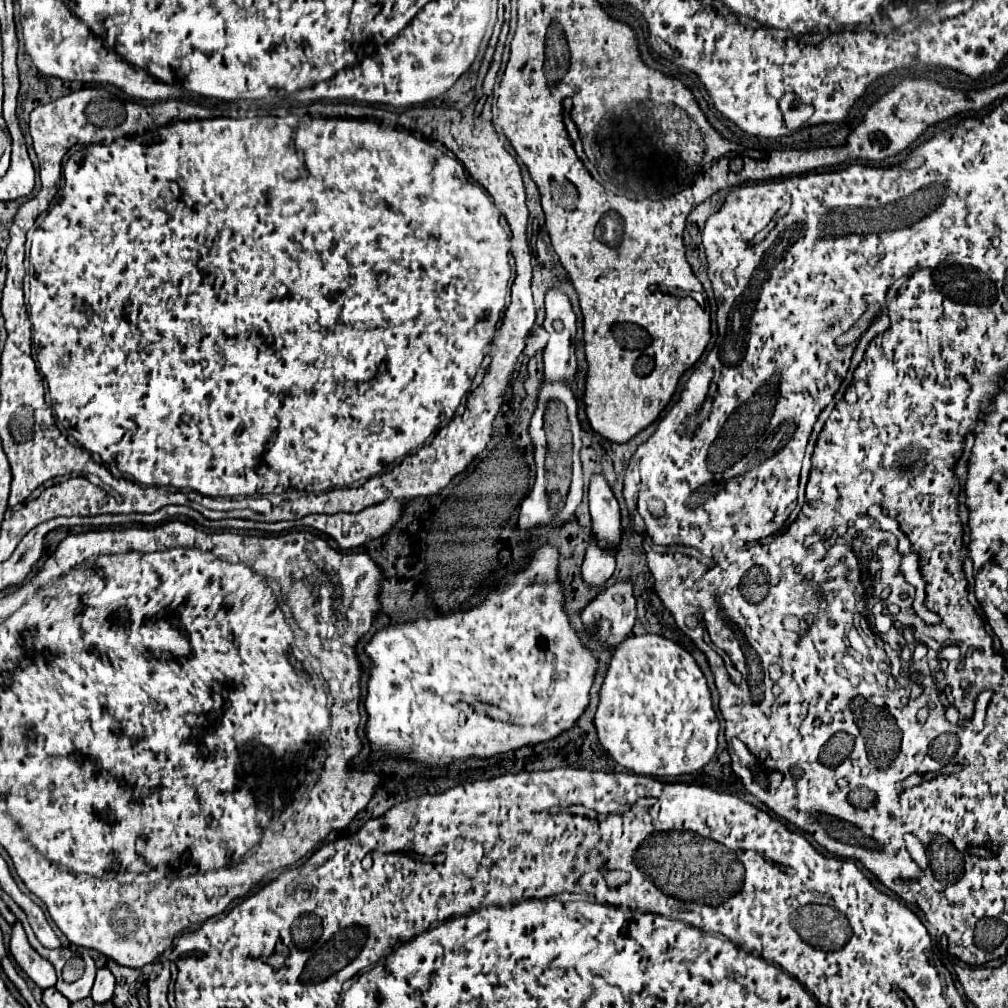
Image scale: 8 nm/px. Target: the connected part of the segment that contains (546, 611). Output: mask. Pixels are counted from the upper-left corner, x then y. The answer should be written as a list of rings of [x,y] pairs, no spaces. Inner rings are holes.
[[[544,545],[536,551],[534,559],[530,565],[506,579],[506,585],[500,587],[498,591],[490,593],[488,599],[468,613],[450,613],[444,617],[436,617],[432,621],[420,619],[416,623],[408,625],[390,625],[382,631],[378,631],[372,641],[366,645],[366,653],[372,659],[372,669],[370,669],[370,681],[368,681],[368,695],[366,695],[366,711],[368,711],[368,723],[366,723],[366,735],[372,745],[372,757],[378,759],[382,755],[392,755],[392,757],[410,757],[416,761],[424,761],[426,765],[446,765],[452,759],[466,759],[466,757],[492,757],[496,753],[506,753],[524,745],[534,745],[540,741],[548,741],[562,731],[570,729],[576,719],[584,713],[588,707],[588,693],[594,681],[596,673],[596,657],[580,643],[578,635],[568,623],[568,615],[562,609],[562,591],[556,575],[556,565],[558,565],[558,551],[550,545]]]

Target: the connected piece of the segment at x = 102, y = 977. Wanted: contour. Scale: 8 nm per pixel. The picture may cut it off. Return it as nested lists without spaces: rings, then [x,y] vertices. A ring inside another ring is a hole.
[[[102,967],[98,969],[96,973],[96,981],[94,981],[94,987],[92,987],[92,999],[96,1003],[106,1003],[112,999],[114,995],[114,985],[116,985],[116,979],[114,975],[110,973],[110,969]]]

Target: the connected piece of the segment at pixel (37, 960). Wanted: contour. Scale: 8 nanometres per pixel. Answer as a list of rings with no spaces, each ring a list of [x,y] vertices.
[[[16,919],[16,923],[12,925],[12,939],[10,939],[10,953],[16,959],[16,963],[20,965],[20,969],[42,989],[48,989],[56,983],[56,973],[54,967],[42,957],[38,955],[26,939],[26,933],[22,929],[22,923]]]

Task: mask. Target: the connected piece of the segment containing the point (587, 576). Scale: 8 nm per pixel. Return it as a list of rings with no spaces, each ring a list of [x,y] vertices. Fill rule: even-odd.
[[[592,539],[592,543],[586,549],[584,563],[582,563],[582,579],[584,579],[586,587],[600,589],[612,577],[614,567],[616,567],[614,553],[598,549],[596,541]]]

